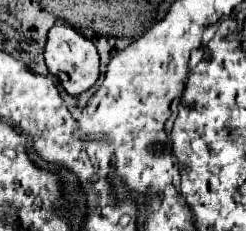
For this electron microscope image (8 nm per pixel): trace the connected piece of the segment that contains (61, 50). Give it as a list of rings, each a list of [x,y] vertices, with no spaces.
[[[66,24],[50,28],[46,50],[44,50],[44,60],[46,60],[46,66],[48,66],[50,74],[54,74],[60,80],[60,84],[64,86],[64,90],[72,96],[78,96],[78,94],[86,92],[98,80],[98,52],[96,52],[96,46],[88,38],[84,38],[80,32],[76,32],[74,28],[70,28]]]

